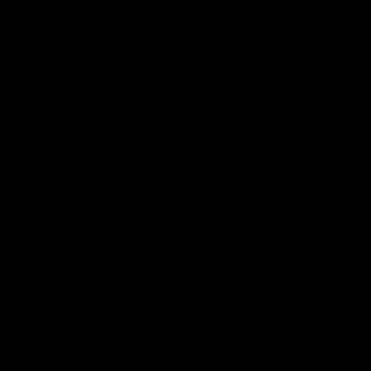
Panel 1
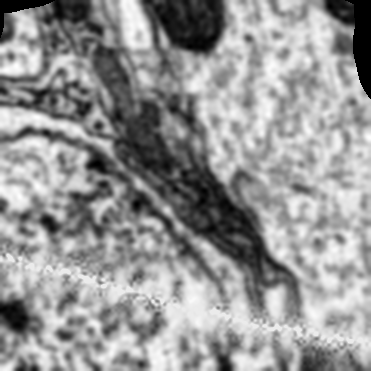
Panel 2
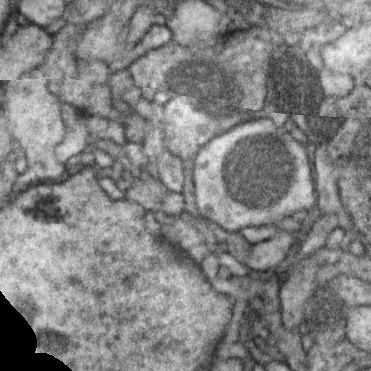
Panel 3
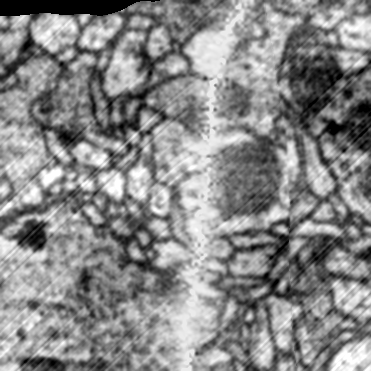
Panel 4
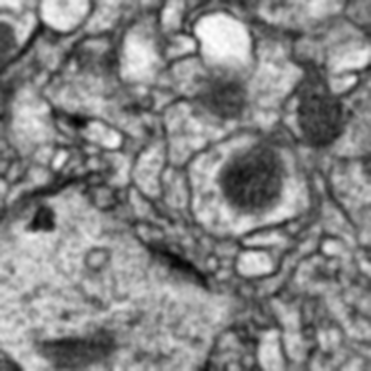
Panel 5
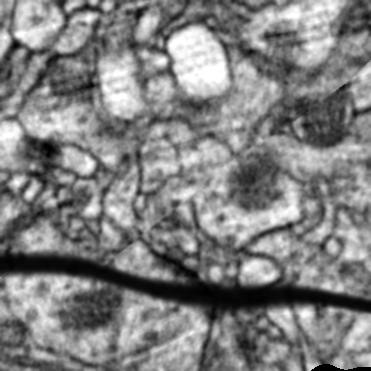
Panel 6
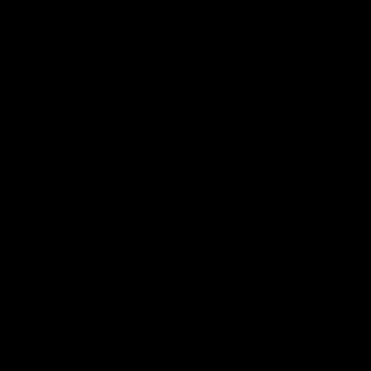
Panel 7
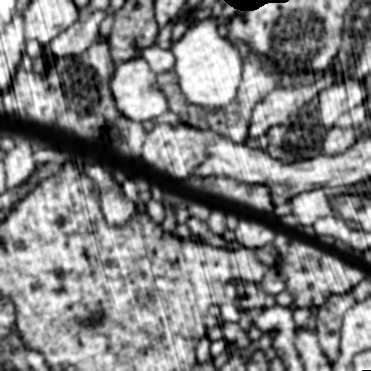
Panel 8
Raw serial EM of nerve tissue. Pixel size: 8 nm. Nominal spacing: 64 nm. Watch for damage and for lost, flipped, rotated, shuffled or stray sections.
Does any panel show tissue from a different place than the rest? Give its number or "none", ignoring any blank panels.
2

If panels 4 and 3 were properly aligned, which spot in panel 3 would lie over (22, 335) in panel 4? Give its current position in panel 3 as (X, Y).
(38, 309)

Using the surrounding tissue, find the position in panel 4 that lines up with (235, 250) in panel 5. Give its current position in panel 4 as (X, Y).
(225, 249)

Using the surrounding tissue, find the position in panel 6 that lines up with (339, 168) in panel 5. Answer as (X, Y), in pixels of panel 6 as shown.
(343, 171)

